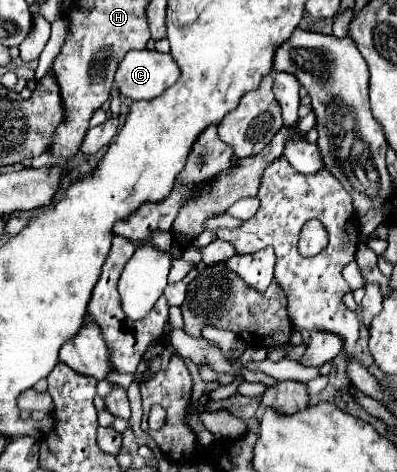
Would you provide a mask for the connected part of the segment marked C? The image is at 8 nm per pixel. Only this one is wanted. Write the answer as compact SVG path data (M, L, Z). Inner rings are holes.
M130 50L116 70L116 86L130 100L152 100L170 88L180 68L170 54L156 50Z

